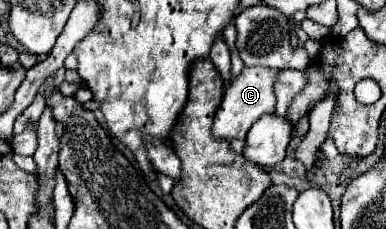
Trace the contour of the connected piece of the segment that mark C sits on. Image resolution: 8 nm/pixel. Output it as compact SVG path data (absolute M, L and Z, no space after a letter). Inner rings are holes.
M244 67L238 77L230 79L230 85L224 91L224 99L214 115L212 135L218 141L232 141L232 139L246 139L248 129L266 113L274 113L276 109L276 97L272 91L272 85L276 81L278 69L268 67Z

